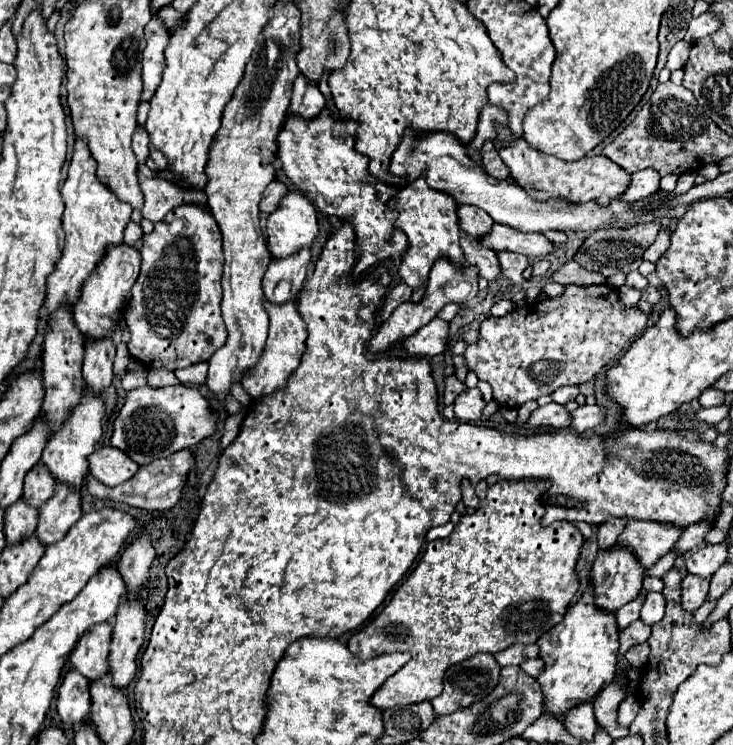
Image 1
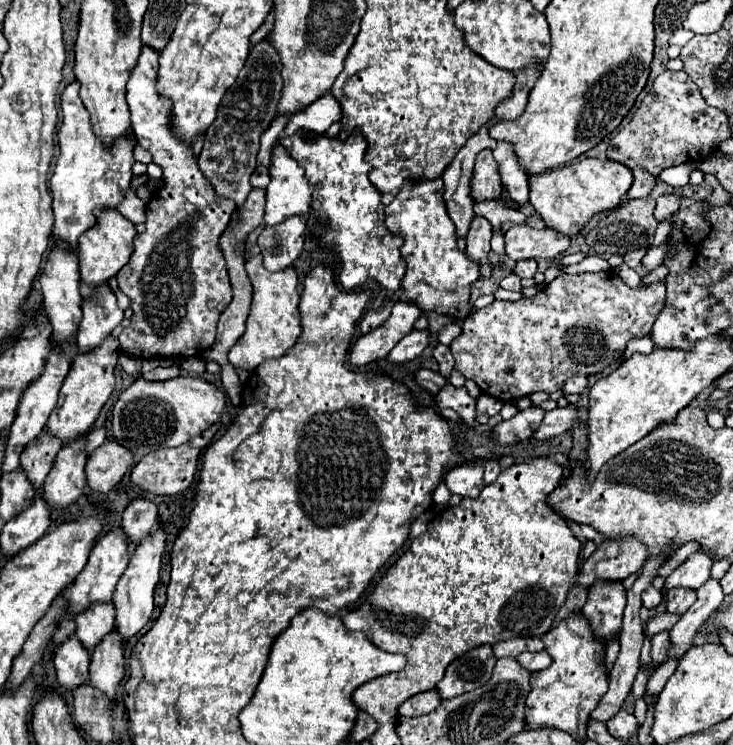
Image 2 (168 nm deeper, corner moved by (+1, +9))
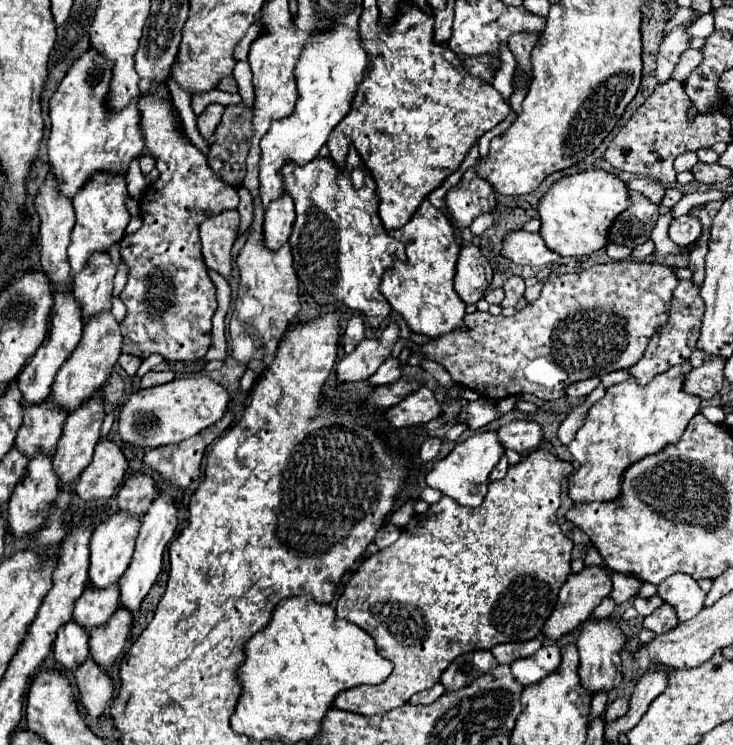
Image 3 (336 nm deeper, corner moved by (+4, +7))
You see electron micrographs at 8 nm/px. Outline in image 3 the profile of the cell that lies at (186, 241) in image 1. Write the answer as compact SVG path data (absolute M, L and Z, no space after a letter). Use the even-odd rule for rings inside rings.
M158 83L150 93L140 95L138 111L144 147L156 159L160 177L146 187L140 199L142 227L120 243L122 263L128 267L128 281L120 293L128 307L120 323L124 335L122 353L140 359L160 353L164 359L188 363L190 371L200 371L196 361L210 347L212 315L218 307L216 285L202 257L200 225L224 209L236 209L238 191L222 183L222 179L214 179L206 155L190 143L174 115L176 107L166 83Z

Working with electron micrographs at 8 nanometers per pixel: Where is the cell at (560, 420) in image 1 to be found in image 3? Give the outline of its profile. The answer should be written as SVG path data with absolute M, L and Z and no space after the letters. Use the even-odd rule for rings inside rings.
M482 431L476 433L472 437L468 437L466 441L458 441L456 447L452 449L452 453L438 461L434 465L434 469L426 475L426 483L434 489L438 489L442 495L452 497L454 501L458 501L460 505L466 507L476 507L482 503L484 495L486 495L486 487L490 483L488 475L494 469L494 465L498 463L498 459L504 455L504 445L498 439L498 431Z

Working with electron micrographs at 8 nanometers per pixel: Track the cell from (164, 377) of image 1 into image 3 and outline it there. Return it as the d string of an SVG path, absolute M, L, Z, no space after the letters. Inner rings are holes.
M148 371L144 377L142 377L142 387L156 387L156 385L164 385L168 381L172 381L176 375L172 371Z

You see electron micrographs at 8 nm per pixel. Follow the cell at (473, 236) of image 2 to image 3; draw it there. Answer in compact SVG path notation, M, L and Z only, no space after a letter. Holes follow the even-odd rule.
M466 243L460 249L456 265L456 291L464 303L478 303L484 291L492 283L492 267L474 243Z

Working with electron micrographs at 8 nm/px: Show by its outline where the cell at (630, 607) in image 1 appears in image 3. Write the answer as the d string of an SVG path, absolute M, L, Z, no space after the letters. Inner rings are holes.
M600 691L598 695L594 695L594 699L592 699L592 715L590 715L590 719L594 719L594 717L600 717L602 713L604 713L604 709L606 709L606 701L608 701L608 691Z

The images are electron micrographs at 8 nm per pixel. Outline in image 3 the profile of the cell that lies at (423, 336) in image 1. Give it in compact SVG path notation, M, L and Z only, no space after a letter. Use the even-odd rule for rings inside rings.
M388 357L388 359L380 365L380 369L370 377L370 383L372 383L372 385L388 385L388 383L394 383L400 375L402 375L400 359L398 359L398 357Z

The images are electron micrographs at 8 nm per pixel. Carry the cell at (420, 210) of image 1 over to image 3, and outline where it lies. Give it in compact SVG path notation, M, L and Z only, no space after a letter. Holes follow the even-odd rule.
M428 199L416 209L410 221L400 229L388 231L392 237L406 245L406 261L394 259L394 267L386 269L382 279L382 293L396 309L412 331L424 333L430 337L440 337L462 325L466 315L466 303L458 297L454 289L454 273L460 245L454 239L450 221L438 211Z

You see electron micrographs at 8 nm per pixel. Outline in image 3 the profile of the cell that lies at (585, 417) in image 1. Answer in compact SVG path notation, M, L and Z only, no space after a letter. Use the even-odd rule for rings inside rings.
M510 421L498 429L502 445L514 451L532 451L544 439L542 425L536 421Z

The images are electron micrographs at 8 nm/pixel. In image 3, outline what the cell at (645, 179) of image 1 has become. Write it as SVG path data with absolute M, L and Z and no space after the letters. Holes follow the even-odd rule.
M636 177L636 179L630 179L628 181L628 189L630 191L638 191L642 193L644 197L648 197L652 203L660 203L662 195L664 195L664 187L652 179L646 179L646 177Z

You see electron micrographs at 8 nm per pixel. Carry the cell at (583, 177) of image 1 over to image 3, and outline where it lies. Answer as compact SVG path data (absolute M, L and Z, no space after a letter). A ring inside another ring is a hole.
M590 169L590 171L580 171L574 175L564 175L552 187L546 191L546 195L538 203L538 213L540 213L540 235L548 249L562 257L576 257L576 255L588 255L600 247L606 245L606 233L612 221L628 207L628 187L622 179L618 179L612 173L600 171L600 169Z

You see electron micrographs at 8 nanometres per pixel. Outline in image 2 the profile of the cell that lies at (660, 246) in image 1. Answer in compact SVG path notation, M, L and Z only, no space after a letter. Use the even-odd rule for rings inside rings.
M661 195L657 199L657 207L655 207L655 219L663 221L665 217L673 215L675 211L679 211L681 207L681 197L679 195Z

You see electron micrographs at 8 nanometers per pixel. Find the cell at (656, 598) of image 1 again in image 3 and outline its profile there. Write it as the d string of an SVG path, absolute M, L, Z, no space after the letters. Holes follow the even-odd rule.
M636 595L634 597L634 607L636 607L636 611L642 615L642 617L646 617L646 615L650 615L656 607L660 607L664 601L662 599L658 599L658 595L652 595L652 597L640 597L640 595Z

